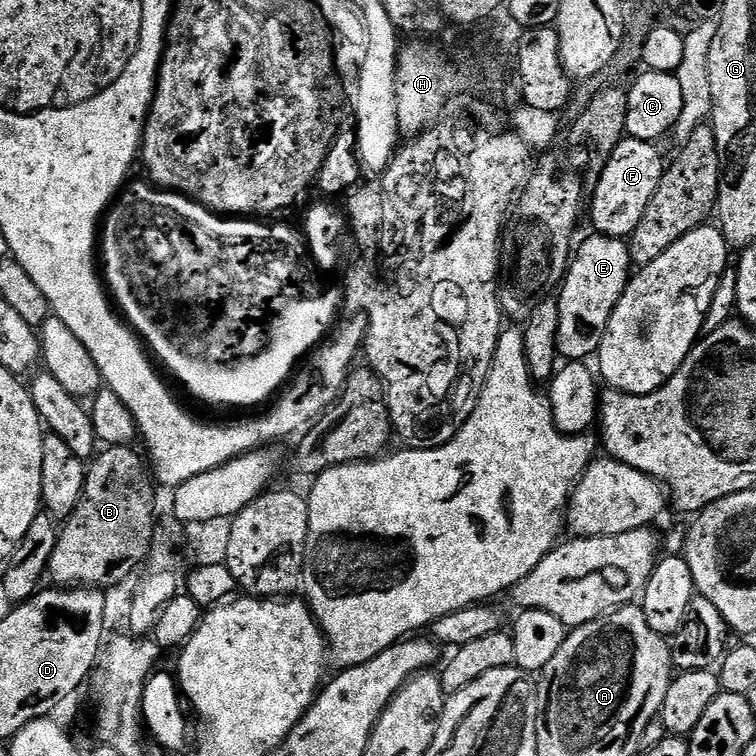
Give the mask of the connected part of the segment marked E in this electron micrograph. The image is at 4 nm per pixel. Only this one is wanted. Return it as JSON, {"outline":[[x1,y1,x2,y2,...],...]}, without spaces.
{"outline":[[592,234,589,240,579,241,568,270,558,288,560,317,556,335,557,353,568,362,584,362,600,350,610,314,624,293,630,279,629,245,615,236]]}

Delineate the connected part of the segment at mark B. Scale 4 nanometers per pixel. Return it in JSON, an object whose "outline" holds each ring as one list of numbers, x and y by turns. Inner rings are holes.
{"outline":[[108,446,103,449,87,465,86,475,84,477,84,493,80,495,80,501,72,515,67,517,67,520,60,528,60,537,54,546,54,554,48,563,48,572,53,576,55,583,60,586,83,586,85,588,98,588,101,590,108,590,111,584,120,584,140,563,143,565,149,559,150,549,154,543,154,532,150,529,144,528,144,464,140,461,140,456,135,452,135,447,132,446]]}

